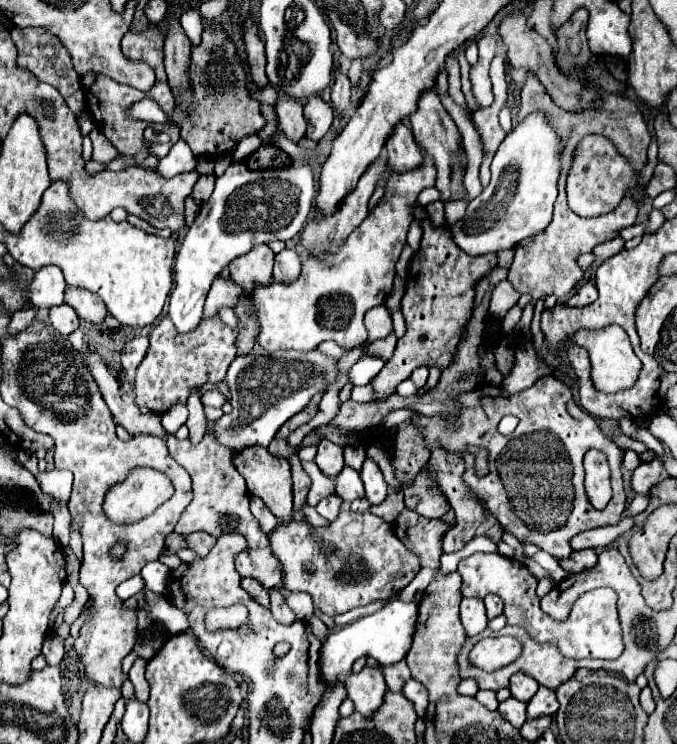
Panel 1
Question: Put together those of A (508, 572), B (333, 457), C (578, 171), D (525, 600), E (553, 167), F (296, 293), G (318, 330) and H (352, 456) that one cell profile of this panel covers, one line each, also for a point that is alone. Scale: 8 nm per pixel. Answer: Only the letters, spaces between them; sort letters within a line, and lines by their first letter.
A D
B
C
E
F G
H

